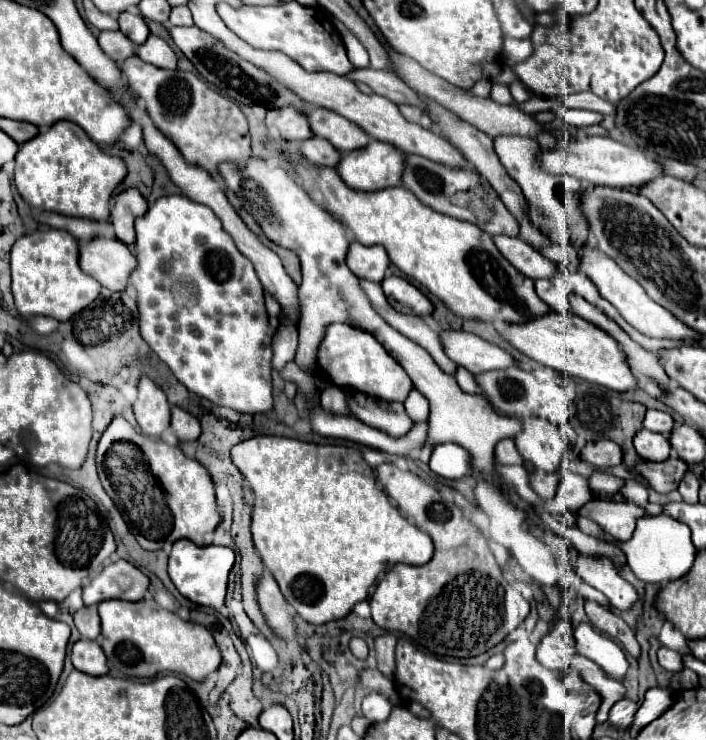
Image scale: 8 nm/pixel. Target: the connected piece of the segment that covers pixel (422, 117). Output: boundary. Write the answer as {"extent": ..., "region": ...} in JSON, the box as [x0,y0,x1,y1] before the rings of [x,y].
{"extent":[399,104,431,128],"region":[[[399,104],[399,112],[403,114],[405,120],[415,122],[415,124],[419,124],[423,128],[431,128],[431,120],[429,120],[429,116],[421,108],[411,106],[411,104]]]}

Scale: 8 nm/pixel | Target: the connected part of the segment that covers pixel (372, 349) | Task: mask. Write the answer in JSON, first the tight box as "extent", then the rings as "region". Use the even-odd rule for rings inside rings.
{"extent":[317,324,413,402],"region":[[[331,324],[317,350],[317,372],[323,372],[333,380],[335,386],[349,386],[361,394],[375,396],[387,402],[405,402],[409,390],[413,388],[407,372],[387,354],[387,350],[365,330],[353,328],[349,324]]]}

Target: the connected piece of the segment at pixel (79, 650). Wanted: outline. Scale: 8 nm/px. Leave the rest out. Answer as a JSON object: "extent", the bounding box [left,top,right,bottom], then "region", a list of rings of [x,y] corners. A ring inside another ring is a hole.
{"extent":[71,640,109,676],"region":[[[79,640],[73,644],[73,654],[71,654],[73,666],[81,672],[103,676],[109,672],[107,668],[107,658],[101,650],[101,646],[93,640]]]}

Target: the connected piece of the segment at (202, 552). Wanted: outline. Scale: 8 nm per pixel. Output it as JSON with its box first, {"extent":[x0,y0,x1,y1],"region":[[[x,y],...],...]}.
{"extent":[169,540,235,608],"region":[[[179,540],[173,544],[169,556],[169,576],[177,590],[195,604],[221,608],[227,590],[227,578],[233,568],[235,554],[231,548],[223,546],[197,546],[191,540]]]}

